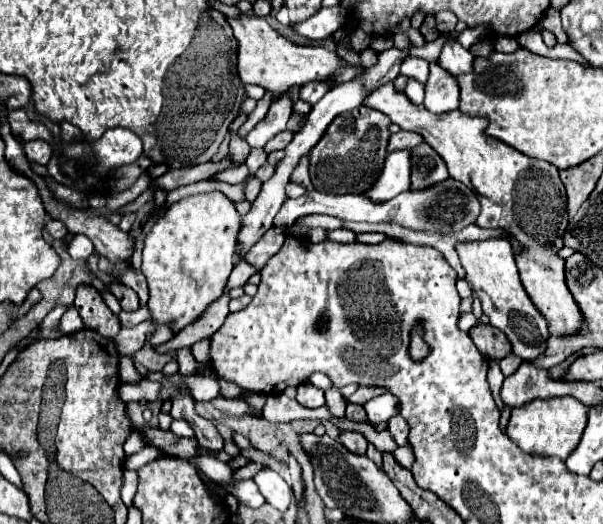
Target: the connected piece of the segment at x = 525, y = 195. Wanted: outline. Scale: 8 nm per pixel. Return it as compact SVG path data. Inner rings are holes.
M393 81L373 89L365 97L363 105L385 113L401 129L415 131L425 137L425 141L447 163L449 175L477 193L481 203L481 213L477 217L479 227L503 227L519 239L525 249L521 255L515 255L519 275L533 305L545 317L549 333L559 337L581 333L585 317L565 285L565 261L555 255L563 247L559 237L567 227L565 189L557 167L547 161L531 159L495 137L487 137L485 129L489 123L483 117L467 117L459 109L437 115L427 111L423 105L415 105L403 91L395 89Z

